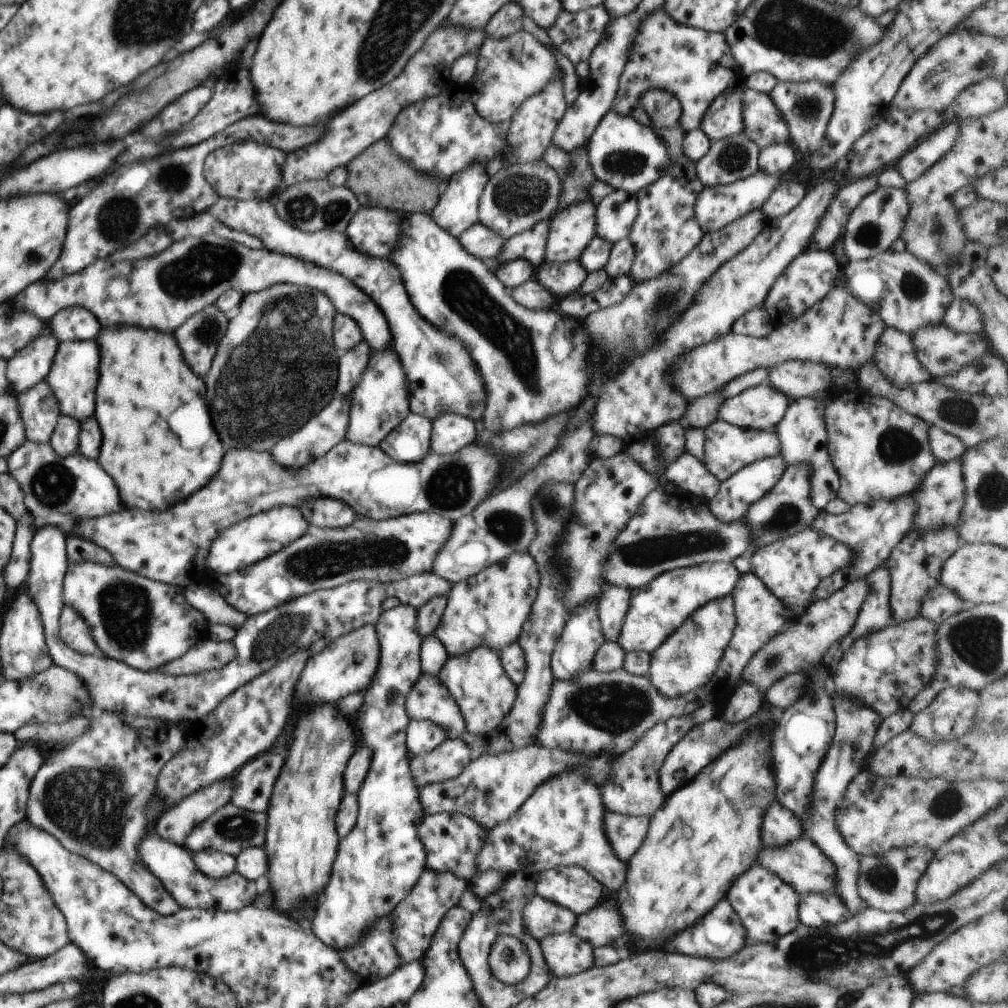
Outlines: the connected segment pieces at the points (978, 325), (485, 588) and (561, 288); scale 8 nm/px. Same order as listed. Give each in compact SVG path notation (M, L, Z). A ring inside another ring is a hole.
M955 297L946 309L943 322L944 326L957 333L983 334L983 316L967 299Z
M512 554L502 562L481 570L477 575L454 583L447 596L447 608L435 630L435 635L443 642L449 658L465 655L482 645L500 654L505 646L516 643L530 616L540 583L538 566L530 554Z
M544 261L537 271L537 281L549 290L556 298L578 292L588 276L581 262L548 262Z

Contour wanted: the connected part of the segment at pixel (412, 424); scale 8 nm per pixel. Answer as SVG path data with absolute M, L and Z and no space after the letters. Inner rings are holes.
M410 413L386 438L380 448L398 463L415 463L431 450L432 420Z

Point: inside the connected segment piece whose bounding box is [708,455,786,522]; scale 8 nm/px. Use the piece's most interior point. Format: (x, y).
(736, 494)

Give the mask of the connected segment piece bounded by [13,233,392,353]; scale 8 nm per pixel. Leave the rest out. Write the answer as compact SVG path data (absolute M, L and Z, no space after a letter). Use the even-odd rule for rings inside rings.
M214 233L173 241L166 250L144 260L110 262L104 258L96 259L84 270L48 282L48 286L44 280L30 284L13 302L16 308L34 314L36 319L43 322L48 322L62 309L80 306L94 314L102 326L130 324L138 328L174 332L193 314L205 306L214 305L227 290L237 290L247 295L276 283L290 283L322 291L338 313L358 323L363 339L372 352L379 353L389 348L392 335L384 314L364 291L344 275L271 251L265 246L248 248Z

